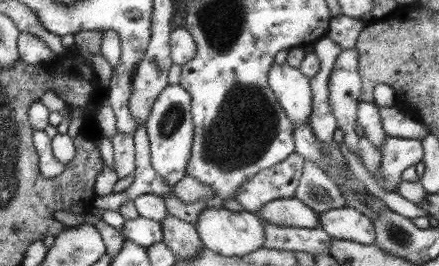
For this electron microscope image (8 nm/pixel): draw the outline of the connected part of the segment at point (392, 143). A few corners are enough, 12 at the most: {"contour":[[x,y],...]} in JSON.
{"contour":[[388,136],[379,187],[396,192],[402,171],[421,162],[420,140]]}

